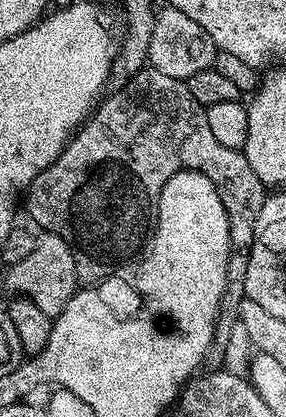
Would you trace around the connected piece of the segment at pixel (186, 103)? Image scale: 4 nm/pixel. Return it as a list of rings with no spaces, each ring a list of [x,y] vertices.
[[[144,67],[122,87],[124,89],[117,90],[112,97],[107,95],[100,100],[91,116],[67,142],[57,160],[32,179],[25,190],[25,211],[33,215],[37,223],[41,223],[44,234],[55,234],[65,239],[75,260],[75,273],[91,277],[91,269],[95,269],[91,261],[106,261],[115,267],[119,265],[118,261],[140,252],[141,246],[152,232],[161,191],[165,183],[173,179],[173,175],[183,169],[195,169],[198,173],[204,173],[213,187],[217,187],[221,203],[225,203],[225,215],[229,215],[231,248],[234,250],[227,264],[227,290],[223,292],[219,318],[215,320],[215,334],[210,351],[212,358],[222,358],[225,347],[229,347],[229,335],[233,335],[239,324],[239,304],[245,299],[243,284],[247,270],[247,252],[253,243],[257,215],[261,215],[261,207],[268,198],[264,183],[257,179],[243,152],[223,146],[213,136],[207,110],[201,103],[197,103],[197,99],[193,99],[193,95],[189,95],[187,82],[169,79],[169,75],[161,75],[161,71]]]

